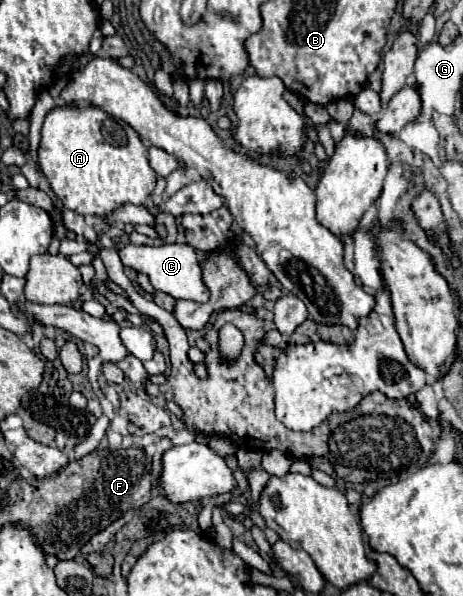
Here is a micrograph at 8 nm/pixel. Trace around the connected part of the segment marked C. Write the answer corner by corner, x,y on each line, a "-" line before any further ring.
172,243
172,245
160,245
160,247
134,247
134,245
124,245
120,251
120,259
124,265
142,271
150,277
154,289
170,293
176,299
188,299
196,303
206,303
208,299
208,289
202,283
202,269
196,259
194,247
188,243

